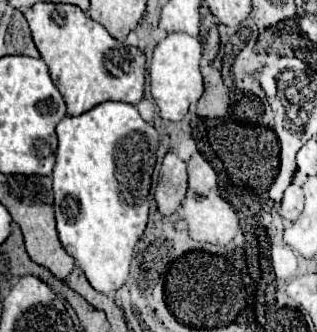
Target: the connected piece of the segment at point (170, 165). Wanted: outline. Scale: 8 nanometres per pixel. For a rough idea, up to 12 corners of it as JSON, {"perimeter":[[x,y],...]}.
{"perimeter":[[169,152],[159,170],[155,202],[175,214],[187,194],[185,162]]}

